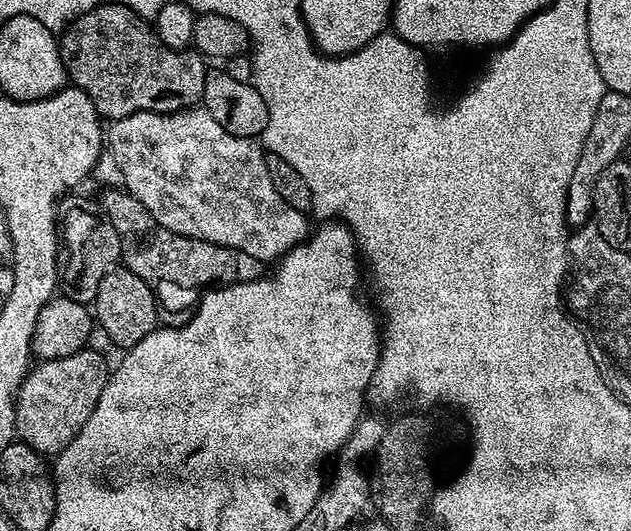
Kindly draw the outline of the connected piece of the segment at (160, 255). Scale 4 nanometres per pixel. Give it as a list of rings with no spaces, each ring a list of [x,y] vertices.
[[[124,190],[109,192],[99,203],[100,211],[115,226],[115,234],[121,239],[120,263],[143,278],[157,296],[158,305],[169,312],[192,309],[199,297],[214,286],[242,284],[262,279],[266,265],[243,250],[231,250],[227,246],[212,244],[206,240],[187,238],[166,228],[158,228],[155,218],[131,193]]]

